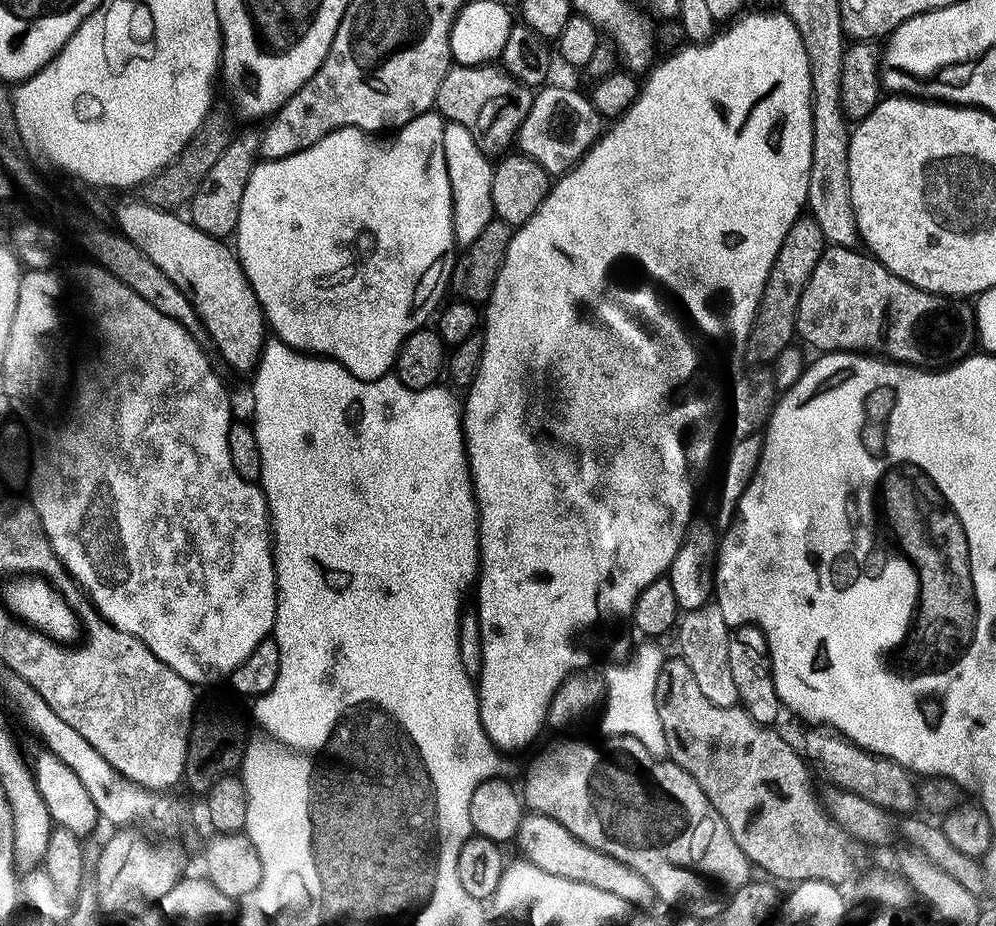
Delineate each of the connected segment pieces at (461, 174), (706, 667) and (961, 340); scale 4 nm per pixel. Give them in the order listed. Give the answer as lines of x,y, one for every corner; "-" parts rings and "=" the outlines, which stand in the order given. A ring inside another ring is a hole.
451,122
444,126
444,153
446,154
446,174
449,178
449,190
452,195
452,238
461,249
467,250
486,230
492,219
492,170
493,161
466,130
466,126
458,126
=
709,602
700,608
684,612
678,620
680,632
680,652
688,663
687,671
691,679
698,682
698,690
715,708
731,709
737,703
737,693
734,679
728,669
727,652
730,641
730,626
722,614
719,604
=
828,246
802,290
796,311
796,336
817,348
815,351
820,354
865,350
905,366
951,366
969,355
977,343
976,314
971,303
919,288
894,274
871,254

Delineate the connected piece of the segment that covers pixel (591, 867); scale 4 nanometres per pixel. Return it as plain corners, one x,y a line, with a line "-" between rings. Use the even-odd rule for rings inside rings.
534,811
524,814
514,840
515,843
520,843
520,848
524,851
521,853
527,859
541,864
554,874
565,876
566,879
598,886
598,890
610,890
610,894
618,894
618,898
636,905
641,910
651,909
651,904
658,900
654,886
650,886
650,882
646,882
646,878
642,878
638,870
630,870
630,866
618,862
618,858
577,840
574,834
570,834
570,830
566,830
566,826
554,822
554,818
546,814

